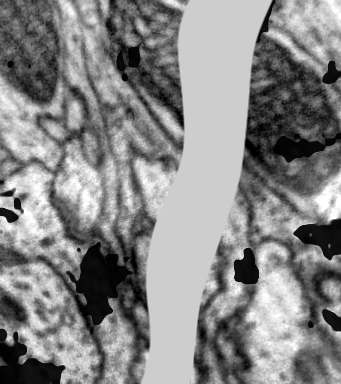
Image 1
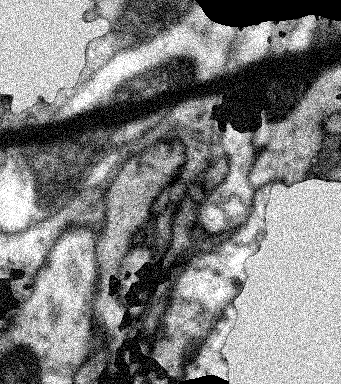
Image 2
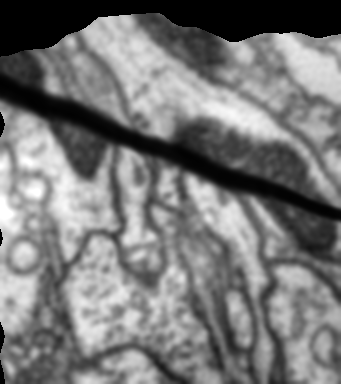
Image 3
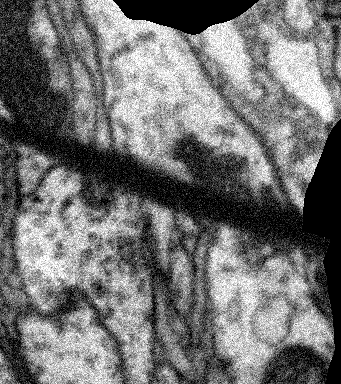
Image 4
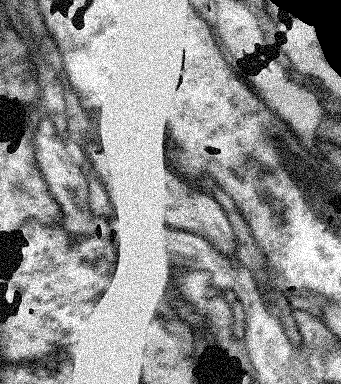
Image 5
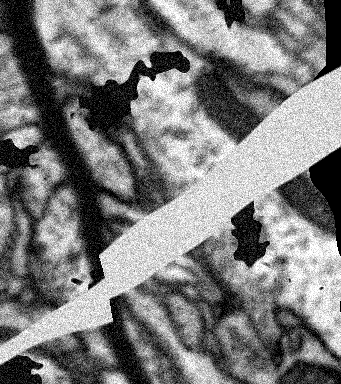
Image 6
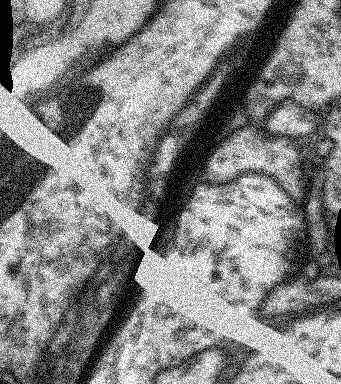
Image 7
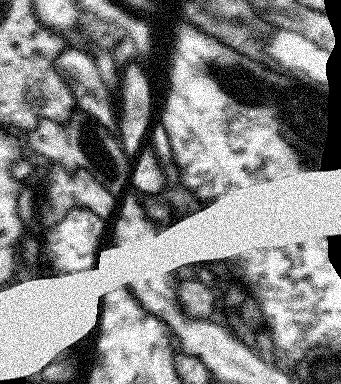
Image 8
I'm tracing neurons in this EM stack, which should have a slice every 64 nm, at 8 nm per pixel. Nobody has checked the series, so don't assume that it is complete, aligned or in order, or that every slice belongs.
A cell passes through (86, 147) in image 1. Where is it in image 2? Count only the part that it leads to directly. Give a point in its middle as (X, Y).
(218, 169)

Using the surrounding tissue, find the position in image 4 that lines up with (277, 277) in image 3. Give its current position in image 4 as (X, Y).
(228, 238)

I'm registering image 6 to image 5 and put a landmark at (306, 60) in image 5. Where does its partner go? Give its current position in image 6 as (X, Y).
(261, 6)

